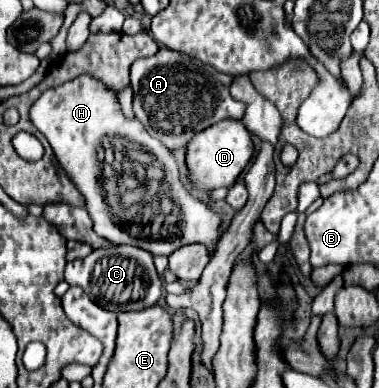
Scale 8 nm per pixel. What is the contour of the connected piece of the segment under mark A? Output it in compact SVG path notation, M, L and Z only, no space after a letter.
M161 47L153 57L137 59L131 65L133 113L151 137L157 137L173 151L185 147L195 133L221 119L243 119L247 105L231 97L231 83L231 75L219 73L211 65L201 65L189 55Z

